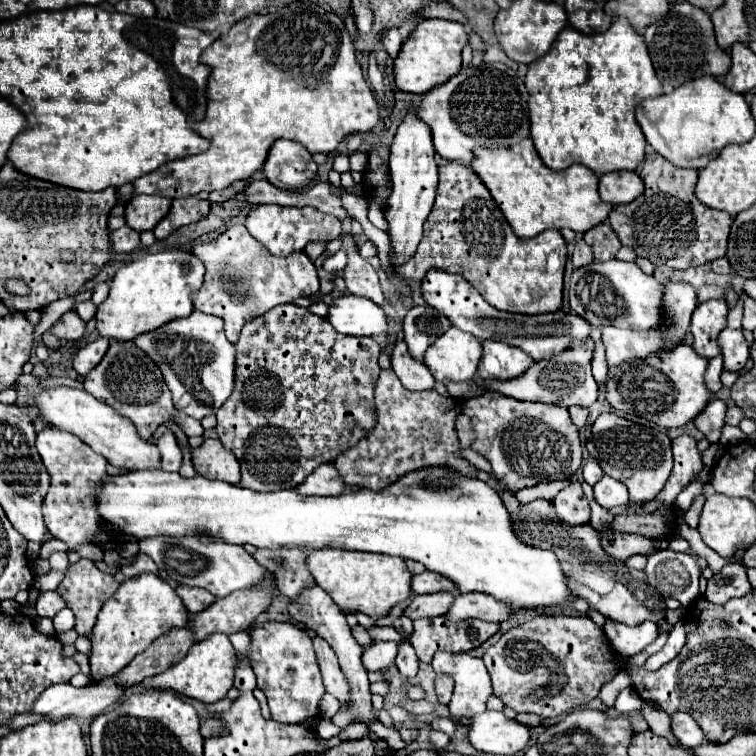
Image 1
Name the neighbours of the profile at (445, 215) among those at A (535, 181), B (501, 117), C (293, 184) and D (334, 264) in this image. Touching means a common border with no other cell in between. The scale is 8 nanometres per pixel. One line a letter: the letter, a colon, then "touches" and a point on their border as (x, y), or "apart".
A: touches (503, 212)
B: touches (460, 161)
C: apart
D: apart

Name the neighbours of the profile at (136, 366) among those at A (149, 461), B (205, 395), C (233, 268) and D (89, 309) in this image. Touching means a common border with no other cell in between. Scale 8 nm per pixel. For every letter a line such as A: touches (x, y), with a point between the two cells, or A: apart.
A: touches (114, 411)
B: touches (158, 369)
C: apart
D: apart

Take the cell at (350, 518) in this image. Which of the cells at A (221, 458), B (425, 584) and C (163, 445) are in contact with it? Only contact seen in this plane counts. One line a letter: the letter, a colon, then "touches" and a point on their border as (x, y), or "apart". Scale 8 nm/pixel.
A: touches (217, 479)
B: touches (443, 576)
C: touches (168, 470)

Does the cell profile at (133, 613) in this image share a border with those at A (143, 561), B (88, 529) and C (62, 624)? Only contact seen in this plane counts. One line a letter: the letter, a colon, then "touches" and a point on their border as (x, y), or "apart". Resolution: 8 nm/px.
A: touches (143, 572)
B: apart
C: apart

